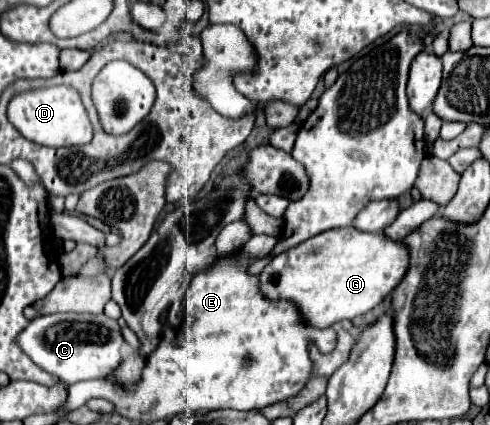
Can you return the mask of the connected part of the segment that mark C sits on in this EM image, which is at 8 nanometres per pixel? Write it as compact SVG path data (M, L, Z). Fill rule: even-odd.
M55 313L35 317L17 337L17 343L37 365L41 365L41 369L71 385L85 379L103 379L115 371L121 363L121 347L125 345L125 339L119 323L105 313Z

